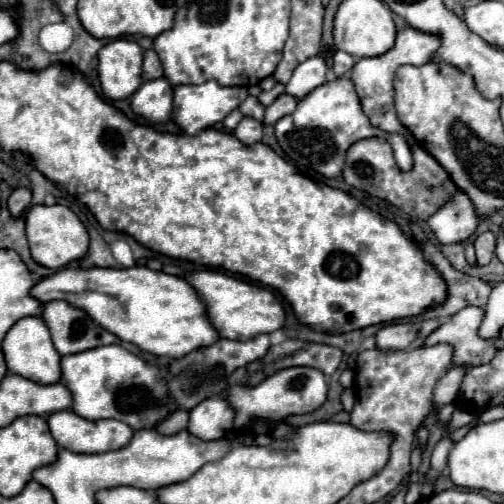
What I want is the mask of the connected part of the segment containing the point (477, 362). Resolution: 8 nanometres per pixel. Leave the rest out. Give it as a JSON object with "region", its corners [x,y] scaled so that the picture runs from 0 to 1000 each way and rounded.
{"region":[[[919,611],[915,619],[887,631],[867,655],[859,655],[839,687],[863,683],[891,683],[899,687],[899,722],[903,726],[954,726],[966,722],[978,702],[982,687],[974,675],[950,671],[946,655],[958,635],[954,611]]]}

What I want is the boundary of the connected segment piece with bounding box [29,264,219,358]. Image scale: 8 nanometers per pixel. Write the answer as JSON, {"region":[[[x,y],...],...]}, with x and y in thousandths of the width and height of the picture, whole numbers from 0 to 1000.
{"region":[[[276,524],[264,532],[121,532],[77,556],[58,583],[81,603],[129,595],[173,619],[220,663],[312,706],[367,706],[367,698],[399,690],[399,683],[423,683],[435,667],[435,659],[407,643],[399,595],[383,587],[383,571],[363,552]]]}

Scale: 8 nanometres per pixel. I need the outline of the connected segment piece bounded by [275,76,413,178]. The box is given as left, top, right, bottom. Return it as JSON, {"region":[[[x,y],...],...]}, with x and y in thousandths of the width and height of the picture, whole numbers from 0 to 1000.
{"region":[[[688,151],[653,159],[637,171],[629,171],[621,183],[613,183],[601,198],[593,198],[589,214],[581,226],[562,230],[546,246],[546,270],[558,290],[558,298],[589,325],[589,329],[609,329],[649,353],[665,353],[677,345],[677,325],[685,313],[688,294],[716,278],[716,274],[764,274],[780,306],[788,313],[788,329],[796,337],[815,337],[819,333],[819,310],[808,278],[800,270],[780,270],[768,262],[756,262],[752,254],[732,246],[732,234],[720,226],[708,183],[700,175],[700,163]]]}

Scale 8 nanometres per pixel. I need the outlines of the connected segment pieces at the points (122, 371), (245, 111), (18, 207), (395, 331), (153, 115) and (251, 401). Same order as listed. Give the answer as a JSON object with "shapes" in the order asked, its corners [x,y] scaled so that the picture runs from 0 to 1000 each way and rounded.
{"shapes":[[[[228,683],[121,710],[121,754],[145,786],[141,813],[173,833],[228,829],[256,841],[264,853],[304,849],[315,833],[351,813],[343,810],[343,794],[327,786],[327,762],[312,754],[312,738],[312,730]]],[[[490,190],[478,206],[474,206],[474,218],[482,230],[498,230],[498,234],[510,234],[518,238],[522,222],[526,222],[526,210],[506,194],[506,190]]],[[[30,373],[18,389],[18,417],[26,429],[46,425],[62,409],[62,377],[58,373]]],[[[772,643],[744,663],[744,675],[752,694],[772,698],[772,694],[808,690],[823,675],[823,667],[827,667],[827,651],[819,643]]],[[[319,155],[280,167],[280,175],[260,190],[260,218],[300,246],[323,246],[339,234],[343,171]]],[[[581,726],[546,738],[510,766],[458,766],[450,782],[454,806],[466,813],[466,849],[486,849],[498,829],[565,833],[585,821],[613,821],[629,813],[649,790],[649,750],[629,730]]]]}

